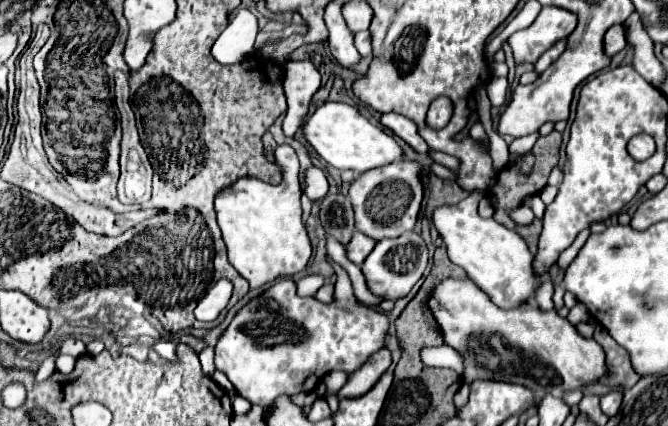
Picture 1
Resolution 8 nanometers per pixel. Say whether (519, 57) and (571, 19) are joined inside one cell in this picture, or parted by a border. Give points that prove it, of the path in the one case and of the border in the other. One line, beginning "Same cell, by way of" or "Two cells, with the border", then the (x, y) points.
Same cell, by way of (521, 49), (544, 20)

